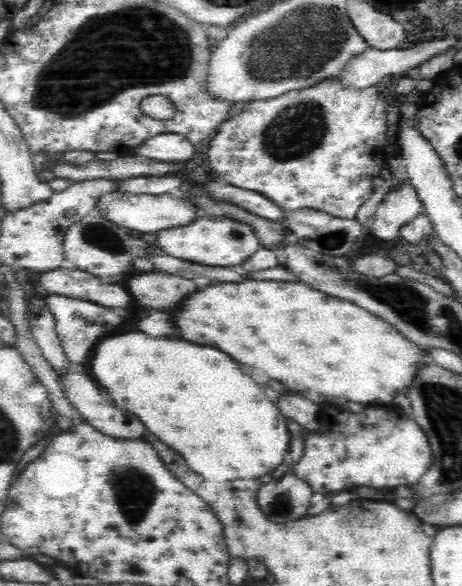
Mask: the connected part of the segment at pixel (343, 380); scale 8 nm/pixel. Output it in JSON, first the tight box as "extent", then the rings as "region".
{"extent":[173,281,425,405],"region":[[[241,281],[241,283],[219,283],[219,285],[209,285],[205,289],[195,291],[195,295],[191,295],[191,299],[187,299],[187,303],[183,303],[183,307],[173,315],[175,321],[175,329],[177,333],[193,343],[201,343],[201,345],[213,345],[225,353],[229,353],[235,361],[251,365],[252,368],[263,369],[267,375],[271,375],[273,379],[283,381],[289,389],[293,389],[293,393],[299,393],[307,399],[311,399],[316,403],[347,403],[347,401],[359,401],[359,403],[379,403],[385,405],[392,401],[395,391],[409,390],[411,382],[414,381],[415,374],[418,374],[418,369],[423,366],[423,357],[425,351],[420,345],[409,341],[402,333],[397,331],[397,328],[390,323],[387,323],[379,316],[363,309],[356,303],[335,298],[321,291],[312,289],[304,282],[283,282],[283,281]]]}

